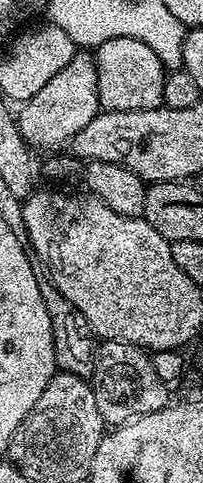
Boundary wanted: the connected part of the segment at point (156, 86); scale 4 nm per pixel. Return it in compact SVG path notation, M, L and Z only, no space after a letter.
M108 39L108 43L97 46L96 75L98 76L98 103L106 111L140 111L141 109L163 108L164 83L167 68L140 39Z

